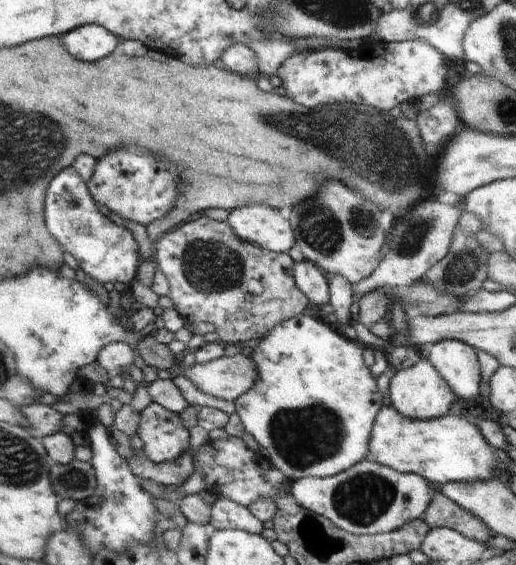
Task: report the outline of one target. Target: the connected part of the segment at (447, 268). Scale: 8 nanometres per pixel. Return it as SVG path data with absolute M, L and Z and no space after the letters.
M458 227L447 255L428 269L428 272L419 280L419 284L430 286L439 295L452 295L460 298L480 290L482 282L489 278L487 266L492 253L484 250L475 237L473 234L461 232Z

